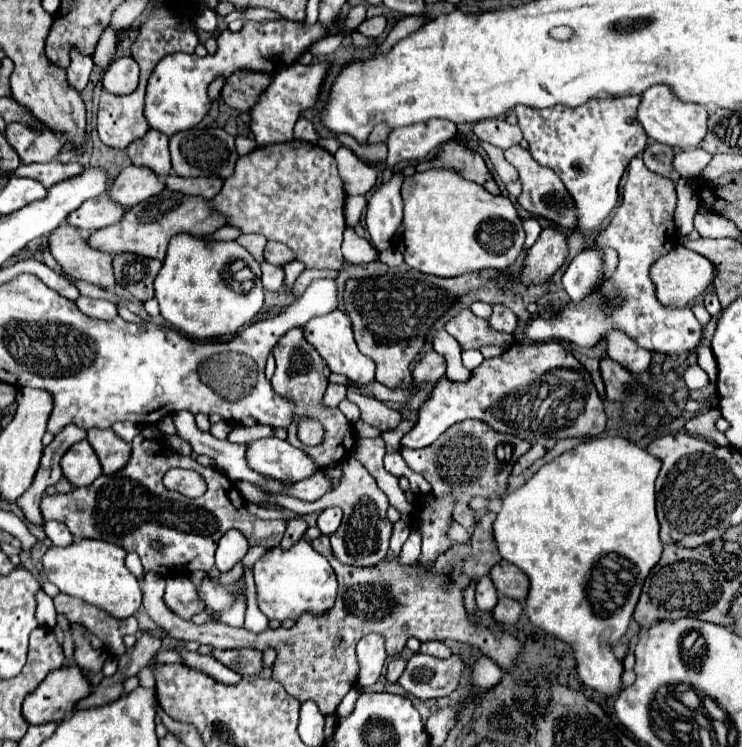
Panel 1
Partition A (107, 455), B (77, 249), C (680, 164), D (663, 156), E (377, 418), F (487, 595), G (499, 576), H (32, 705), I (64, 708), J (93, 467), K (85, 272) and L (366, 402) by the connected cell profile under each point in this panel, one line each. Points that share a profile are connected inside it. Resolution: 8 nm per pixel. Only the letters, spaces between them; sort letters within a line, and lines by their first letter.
A
B K
C
D
E L
F
G
H I
J

